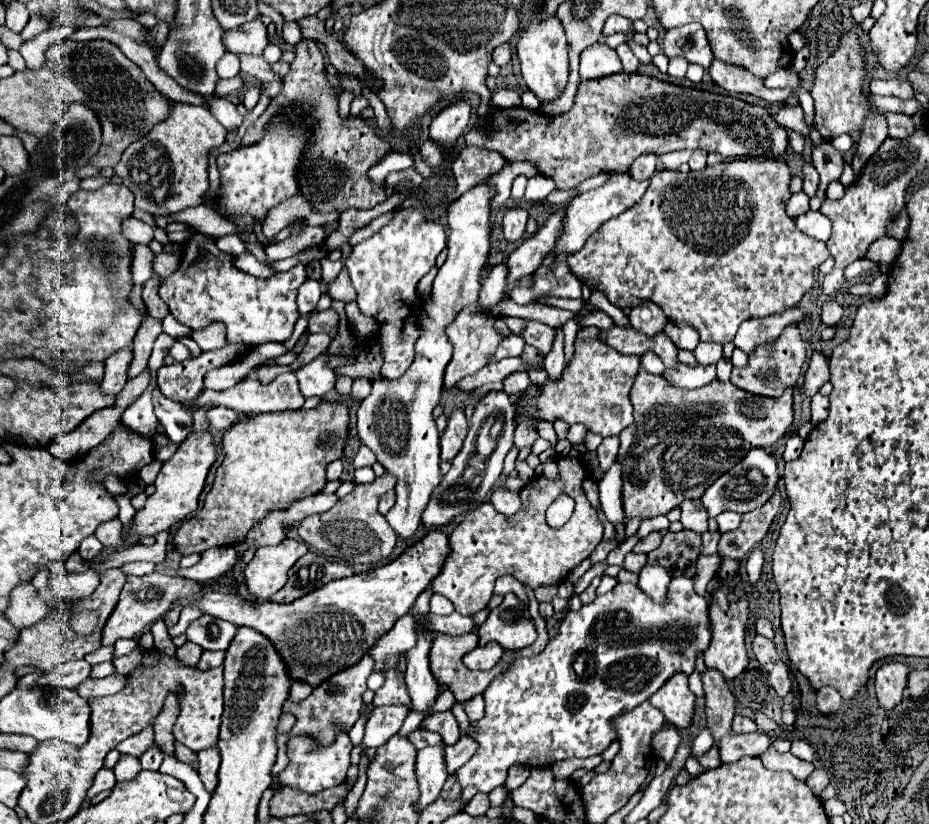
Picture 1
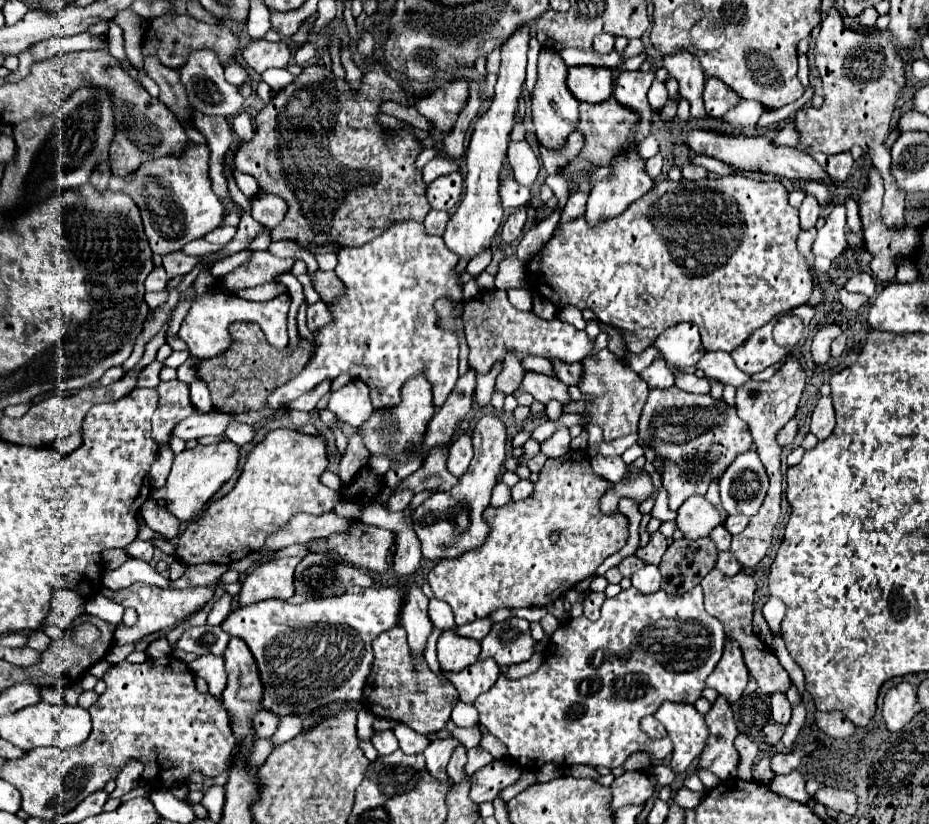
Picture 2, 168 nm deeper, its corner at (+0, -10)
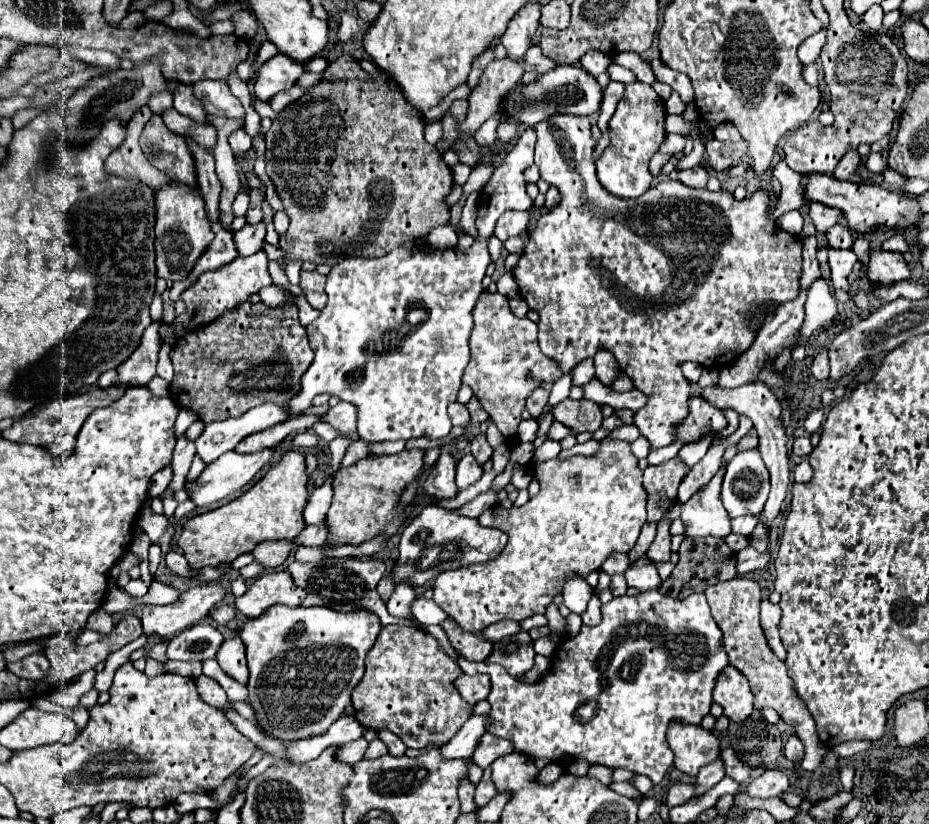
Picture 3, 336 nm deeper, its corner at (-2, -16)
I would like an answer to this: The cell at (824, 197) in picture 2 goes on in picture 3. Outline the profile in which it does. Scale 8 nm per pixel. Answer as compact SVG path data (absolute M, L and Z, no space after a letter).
M811 202L809 206L809 214L811 214L811 220L817 228L817 232L827 232L831 226L837 224L839 216L841 216L841 210L837 208L829 208L825 204L819 204L819 202Z

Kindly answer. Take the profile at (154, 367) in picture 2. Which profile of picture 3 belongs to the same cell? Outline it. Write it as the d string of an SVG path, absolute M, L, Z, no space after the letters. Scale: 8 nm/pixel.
M155 376L155 378L147 384L147 388L149 388L153 394L157 394L157 396L169 396L169 384L167 384L163 378L159 378L159 376Z

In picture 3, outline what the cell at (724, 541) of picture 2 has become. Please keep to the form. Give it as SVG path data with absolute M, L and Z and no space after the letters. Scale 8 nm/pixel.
M729 534L729 536L725 538L725 542L727 542L727 546L729 546L733 552L739 552L739 550L743 550L743 548L749 546L749 538L743 536L743 534Z

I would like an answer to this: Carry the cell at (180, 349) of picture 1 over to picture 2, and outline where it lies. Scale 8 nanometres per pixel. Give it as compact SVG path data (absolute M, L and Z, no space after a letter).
M189 356L189 358L177 368L177 378L181 378L181 380L187 382L187 384L191 384L193 380L197 380L197 366L199 366L199 362L201 362L201 360Z

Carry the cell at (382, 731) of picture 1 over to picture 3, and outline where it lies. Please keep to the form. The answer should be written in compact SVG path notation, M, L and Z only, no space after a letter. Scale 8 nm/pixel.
M373 740L373 742L369 742L369 748L365 750L365 754L363 754L363 758L365 760L373 760L373 758L379 758L379 756L383 756L383 754L387 754L387 746L381 742L381 740Z

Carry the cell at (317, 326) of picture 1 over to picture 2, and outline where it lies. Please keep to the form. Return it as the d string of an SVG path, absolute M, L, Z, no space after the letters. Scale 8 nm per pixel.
M317 302L313 306L307 308L307 328L311 332L317 332L321 330L321 326L327 326L331 322L331 314L329 314L329 308L325 302Z

